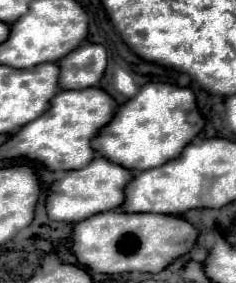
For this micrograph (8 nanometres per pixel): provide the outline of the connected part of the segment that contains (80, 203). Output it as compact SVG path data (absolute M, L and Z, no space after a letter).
M93 159L81 169L67 171L47 191L45 207L49 219L75 223L87 215L97 215L99 211L111 211L119 207L119 187L123 187L123 179L127 179L127 175L131 175L131 171L119 171L119 167L115 167L115 163L107 163L107 159Z

